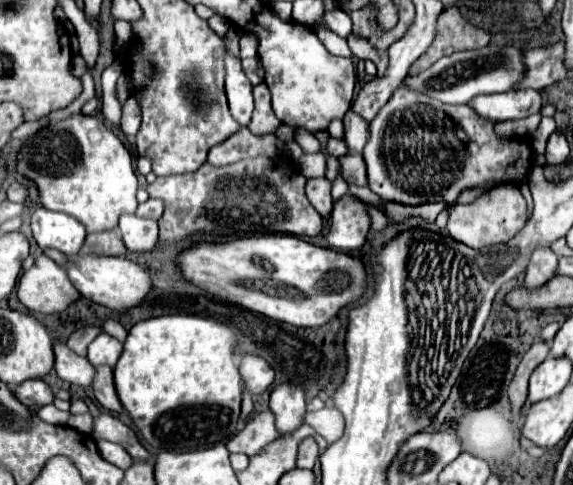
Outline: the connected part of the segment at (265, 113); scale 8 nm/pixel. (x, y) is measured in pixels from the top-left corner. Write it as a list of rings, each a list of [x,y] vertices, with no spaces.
[[[264,83],[254,87],[254,113],[250,119],[248,129],[256,135],[274,133],[280,127],[278,117],[274,117],[272,105],[270,105],[270,91]]]

